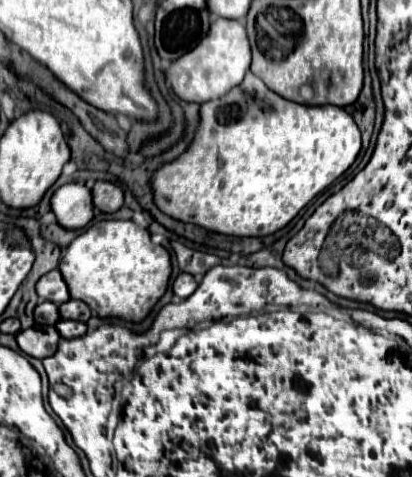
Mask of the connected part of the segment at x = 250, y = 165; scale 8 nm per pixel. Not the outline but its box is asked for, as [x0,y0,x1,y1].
[149,73,361,237]

